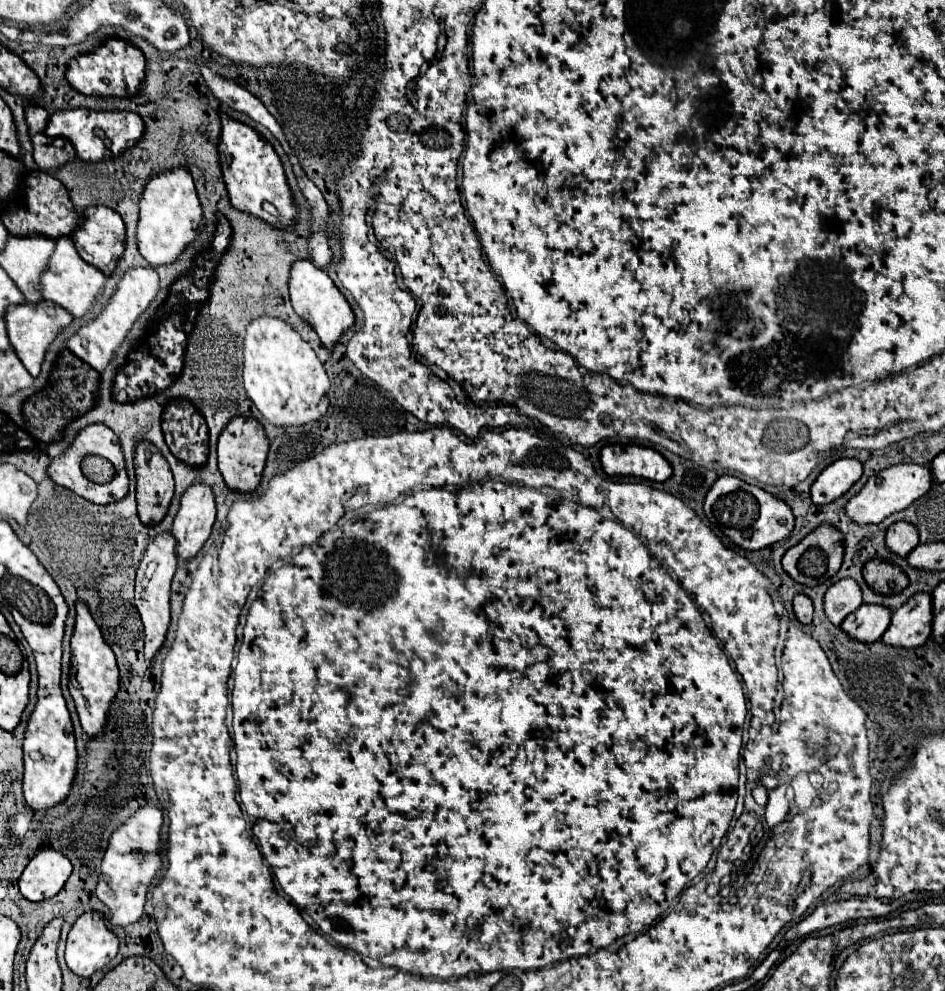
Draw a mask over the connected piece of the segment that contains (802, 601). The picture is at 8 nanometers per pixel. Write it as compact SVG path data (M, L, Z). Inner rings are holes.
M797 593L793 597L793 609L795 609L795 615L801 623L811 623L811 617L813 617L813 601L803 595L803 593Z

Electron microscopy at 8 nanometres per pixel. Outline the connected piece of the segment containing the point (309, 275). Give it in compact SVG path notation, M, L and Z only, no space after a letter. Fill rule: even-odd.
M295 261L291 265L291 277L289 277L289 297L295 313L299 313L319 335L325 347L333 347L341 333L353 325L353 311L343 297L343 293L335 287L335 283L329 279L329 275L321 269L317 269L311 261Z

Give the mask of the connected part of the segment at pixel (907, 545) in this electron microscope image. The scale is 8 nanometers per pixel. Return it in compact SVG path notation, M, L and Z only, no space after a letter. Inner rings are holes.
M897 521L887 529L887 547L893 553L899 553L905 557L917 545L919 545L919 533L917 533L915 525L909 525L905 521Z

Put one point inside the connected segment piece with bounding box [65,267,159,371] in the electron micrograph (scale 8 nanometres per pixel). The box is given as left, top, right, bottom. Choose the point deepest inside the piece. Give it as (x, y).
(95, 343)

